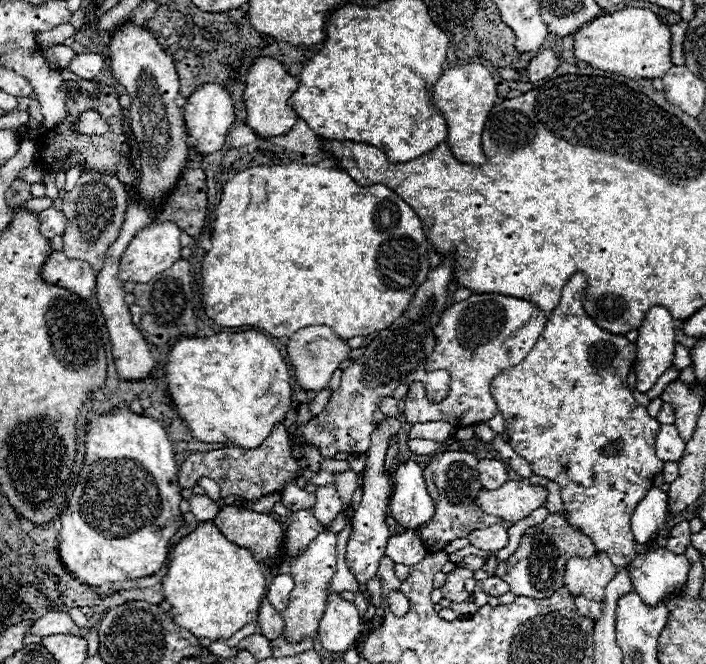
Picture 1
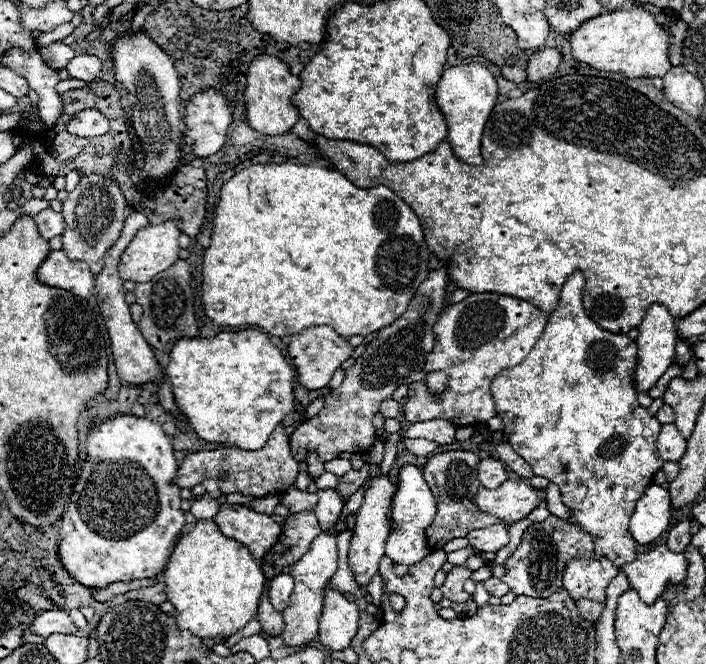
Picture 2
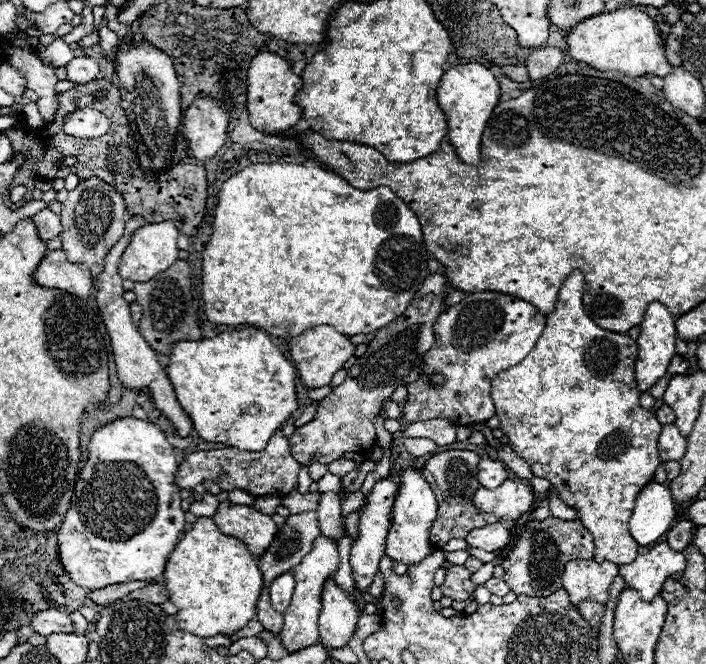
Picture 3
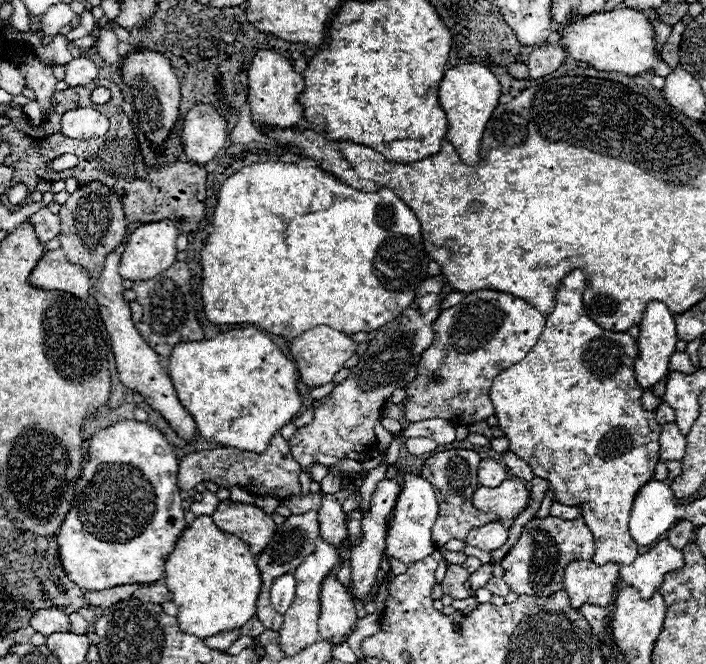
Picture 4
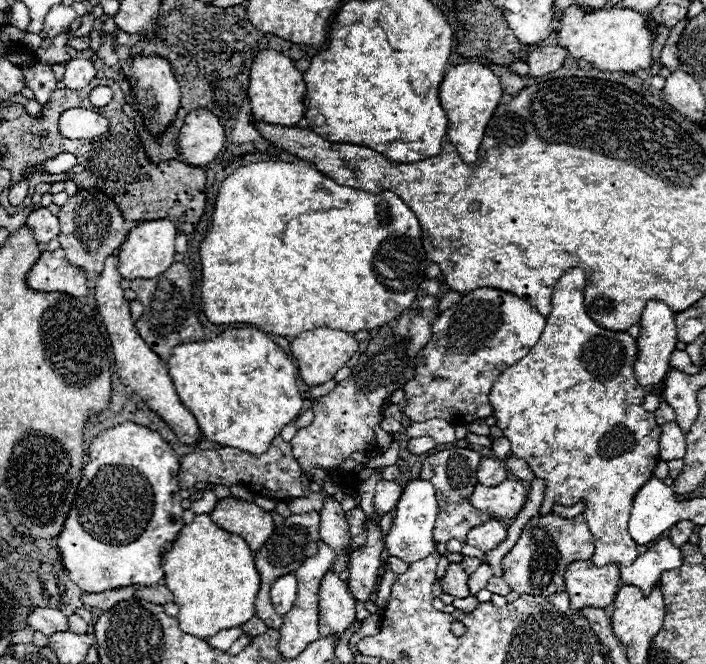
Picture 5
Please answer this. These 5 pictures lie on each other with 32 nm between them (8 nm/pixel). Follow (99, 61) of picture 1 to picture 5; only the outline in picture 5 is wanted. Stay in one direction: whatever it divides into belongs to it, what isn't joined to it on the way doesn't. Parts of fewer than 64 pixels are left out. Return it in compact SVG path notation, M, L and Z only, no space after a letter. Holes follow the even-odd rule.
M74 58L66 64L66 72L64 72L64 84L68 88L84 88L88 86L90 80L96 78L96 68L90 60L84 58Z

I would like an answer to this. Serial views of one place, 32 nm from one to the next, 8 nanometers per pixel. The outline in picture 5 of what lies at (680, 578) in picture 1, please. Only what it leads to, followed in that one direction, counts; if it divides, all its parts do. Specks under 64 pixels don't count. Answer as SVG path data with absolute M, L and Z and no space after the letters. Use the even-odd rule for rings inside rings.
M668 538L658 540L648 552L640 554L630 566L620 566L620 580L628 586L636 586L648 596L654 586L660 584L662 572L682 566L682 552Z

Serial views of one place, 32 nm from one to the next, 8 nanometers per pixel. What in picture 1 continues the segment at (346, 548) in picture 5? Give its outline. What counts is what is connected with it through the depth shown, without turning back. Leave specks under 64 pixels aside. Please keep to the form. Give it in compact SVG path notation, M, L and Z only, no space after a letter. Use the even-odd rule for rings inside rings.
M320 486L320 488L316 488L314 494L316 494L316 504L314 504L312 512L318 518L318 522L328 526L342 512L342 502L336 494L336 488L334 486Z

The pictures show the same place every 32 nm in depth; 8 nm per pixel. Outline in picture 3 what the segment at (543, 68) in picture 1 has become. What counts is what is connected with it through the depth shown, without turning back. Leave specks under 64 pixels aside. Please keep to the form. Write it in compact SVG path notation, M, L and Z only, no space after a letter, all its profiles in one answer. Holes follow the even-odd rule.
M554 46L536 48L526 60L530 80L540 80L540 78L556 72L556 68L562 64L562 60L564 60L564 52Z

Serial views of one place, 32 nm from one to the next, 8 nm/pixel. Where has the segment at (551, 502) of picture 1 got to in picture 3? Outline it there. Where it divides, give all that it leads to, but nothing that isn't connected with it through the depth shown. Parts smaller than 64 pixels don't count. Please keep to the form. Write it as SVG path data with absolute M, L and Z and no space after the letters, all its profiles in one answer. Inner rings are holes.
M550 486L546 496L548 496L548 506L550 506L550 514L552 516L558 516L562 520L574 520L576 518L576 510L568 508L566 504L562 504L562 500L558 498L558 490L554 486Z

